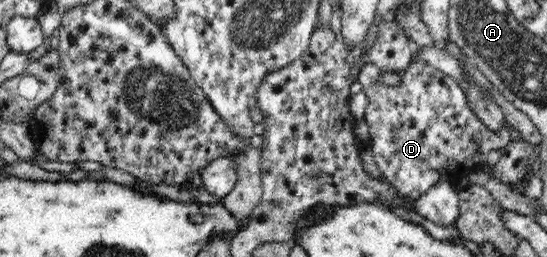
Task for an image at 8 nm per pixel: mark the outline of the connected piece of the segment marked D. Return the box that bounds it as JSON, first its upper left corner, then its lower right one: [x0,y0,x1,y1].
[357,54,510,199]

